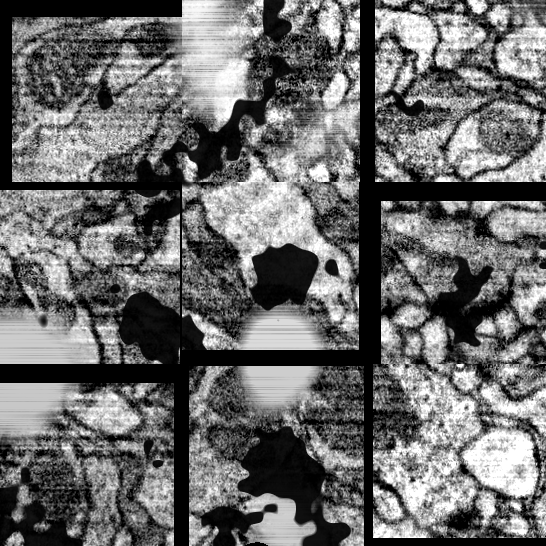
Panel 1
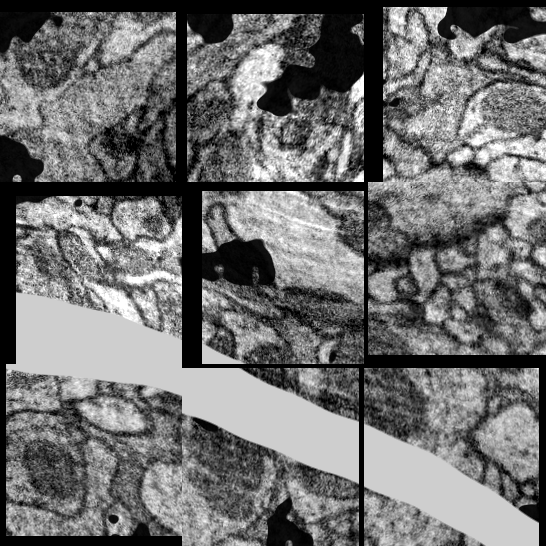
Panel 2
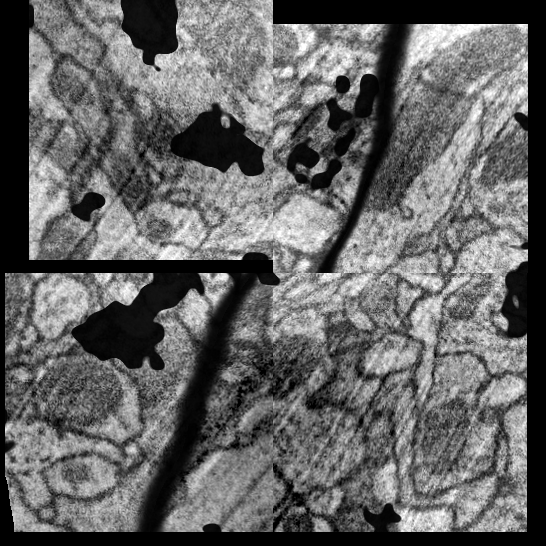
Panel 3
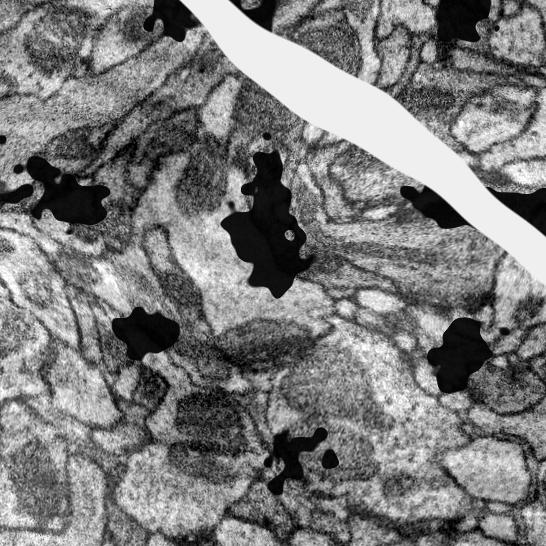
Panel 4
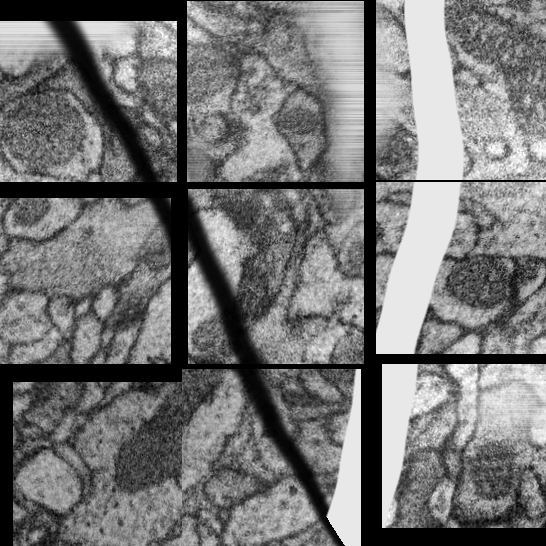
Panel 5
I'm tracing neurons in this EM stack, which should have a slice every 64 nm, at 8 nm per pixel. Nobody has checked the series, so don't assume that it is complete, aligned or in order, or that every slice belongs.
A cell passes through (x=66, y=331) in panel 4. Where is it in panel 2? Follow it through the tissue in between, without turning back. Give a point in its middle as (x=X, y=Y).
(x=79, y=244)

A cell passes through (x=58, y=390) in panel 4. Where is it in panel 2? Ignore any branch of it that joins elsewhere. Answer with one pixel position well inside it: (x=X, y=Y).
(x=112, y=414)

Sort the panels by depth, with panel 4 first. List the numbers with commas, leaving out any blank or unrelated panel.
4, 1, 2, 3, 5

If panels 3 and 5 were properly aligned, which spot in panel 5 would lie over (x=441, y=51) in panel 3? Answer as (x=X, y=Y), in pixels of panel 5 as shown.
(x=207, y=317)

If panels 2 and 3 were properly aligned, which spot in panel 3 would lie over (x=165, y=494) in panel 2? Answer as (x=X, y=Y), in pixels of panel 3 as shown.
(x=345, y=446)

